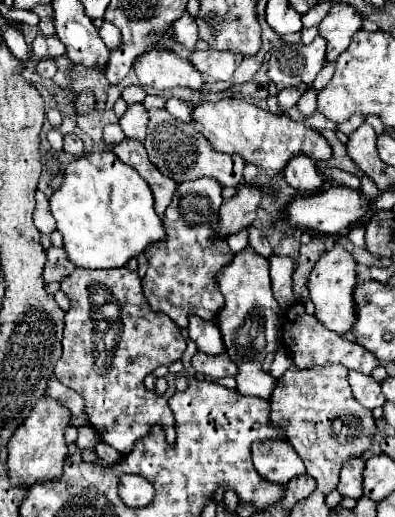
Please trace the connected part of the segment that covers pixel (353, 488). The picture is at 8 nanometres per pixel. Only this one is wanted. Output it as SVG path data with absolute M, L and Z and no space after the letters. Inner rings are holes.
M349 459L345 467L341 469L341 479L337 485L337 491L341 495L359 499L363 495L361 491L361 471L363 471L363 459Z

